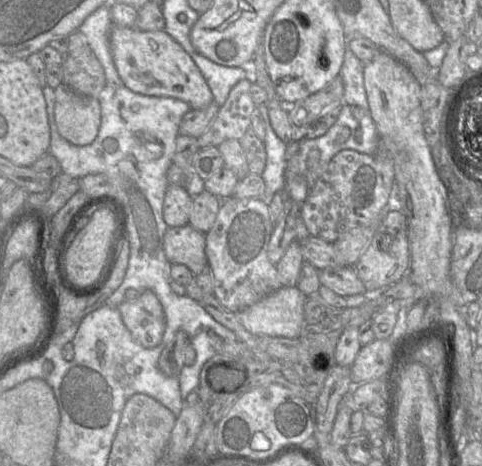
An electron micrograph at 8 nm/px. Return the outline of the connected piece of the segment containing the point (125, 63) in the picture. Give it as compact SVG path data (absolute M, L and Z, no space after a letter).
M114 25L110 32L110 48L118 75L131 91L147 96L177 98L186 102L191 109L204 109L213 102L213 94L201 71L191 56L165 30L141 31L134 27Z

